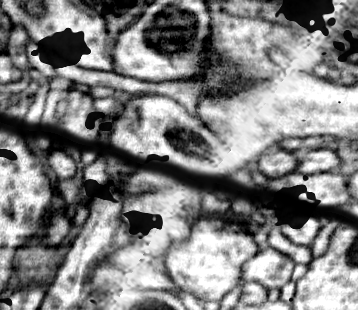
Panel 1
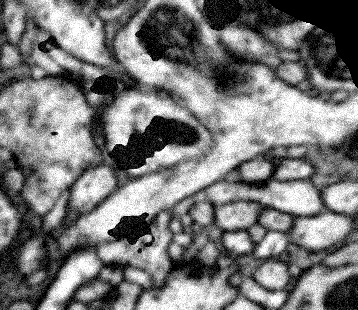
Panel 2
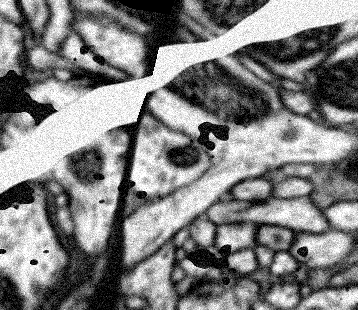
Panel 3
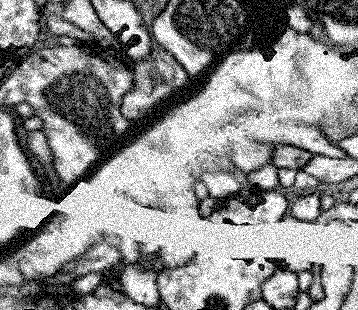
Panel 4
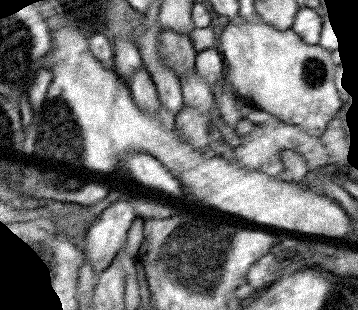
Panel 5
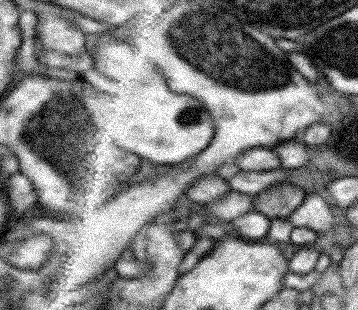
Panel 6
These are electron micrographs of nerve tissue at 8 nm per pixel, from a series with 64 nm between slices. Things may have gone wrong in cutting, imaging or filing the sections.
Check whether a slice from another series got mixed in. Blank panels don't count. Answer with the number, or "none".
none

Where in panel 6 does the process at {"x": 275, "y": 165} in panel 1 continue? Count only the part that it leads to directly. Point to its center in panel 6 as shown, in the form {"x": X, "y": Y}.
{"x": 257, "y": 159}

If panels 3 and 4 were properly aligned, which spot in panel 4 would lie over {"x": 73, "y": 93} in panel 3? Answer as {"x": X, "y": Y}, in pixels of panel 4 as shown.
{"x": 82, "y": 63}

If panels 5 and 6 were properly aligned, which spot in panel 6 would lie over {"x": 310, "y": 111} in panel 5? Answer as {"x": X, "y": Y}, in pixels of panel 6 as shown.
{"x": 180, "y": 307}

